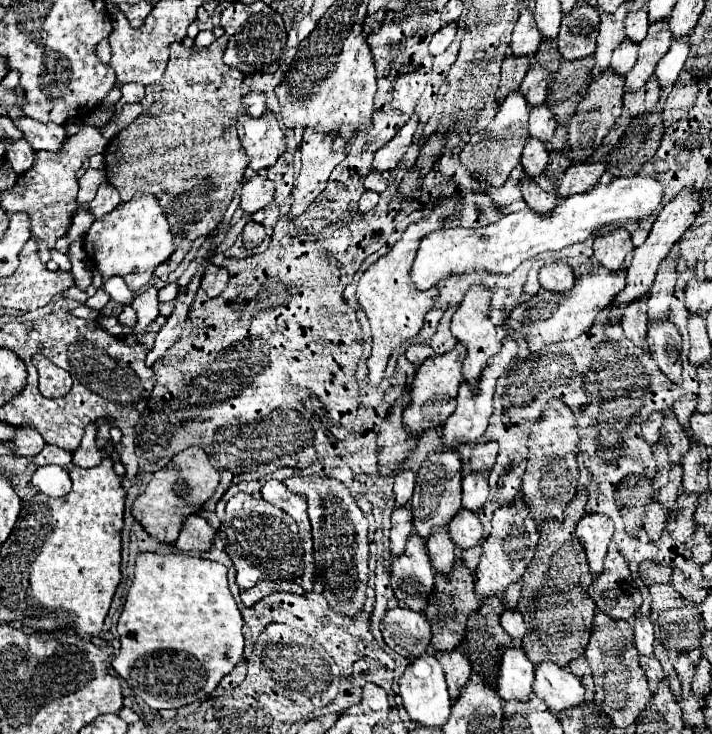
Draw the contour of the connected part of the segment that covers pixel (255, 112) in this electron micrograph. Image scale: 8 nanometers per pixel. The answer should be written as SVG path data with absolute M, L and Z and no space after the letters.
M250 91L248 95L244 95L242 99L244 103L244 109L250 117L260 117L264 111L266 111L266 105L264 105L264 95L260 91Z

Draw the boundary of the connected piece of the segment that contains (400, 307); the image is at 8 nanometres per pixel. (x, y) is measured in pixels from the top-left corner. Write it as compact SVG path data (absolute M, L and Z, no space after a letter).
M456 197L446 199L428 217L424 217L416 223L410 223L408 229L402 233L402 237L392 245L392 249L362 273L362 277L358 281L356 297L358 297L358 305L364 309L368 321L370 321L370 327L372 327L374 347L372 347L372 355L368 357L368 383L370 385L380 385L392 351L396 347L400 347L404 341L408 341L420 333L422 323L424 323L424 315L436 303L436 295L438 295L436 287L432 287L428 291L418 291L414 287L414 283L410 281L410 269L412 269L412 263L416 257L416 249L418 249L420 239L424 235L440 229L446 217L452 219L460 211L462 211L462 205L458 203Z

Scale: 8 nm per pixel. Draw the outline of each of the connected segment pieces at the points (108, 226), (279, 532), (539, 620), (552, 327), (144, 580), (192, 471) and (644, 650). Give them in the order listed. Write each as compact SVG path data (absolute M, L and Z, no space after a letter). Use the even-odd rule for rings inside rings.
M138 193L130 201L120 203L114 211L92 223L90 231L84 237L84 251L102 273L102 281L118 275L126 281L130 291L140 291L148 287L154 267L164 263L172 255L174 243L170 225L156 197Z
M268 481L262 487L262 497L268 503L248 493L236 493L226 503L226 515L220 525L224 551L228 553L236 569L236 585L240 589L248 589L248 591L242 591L244 605L254 605L264 595L270 595L274 591L290 591L290 593L302 595L304 591L312 591L312 585L314 585L312 533L310 533L310 521L306 513L306 499L290 493L288 487L280 481ZM298 529L300 529L300 537L298 537ZM302 557L306 567L302 563ZM300 575L302 575L302 583L300 583L302 587L294 583L294 579ZM264 579L272 579L272 581L264 581Z
M578 493L574 501L570 501L570 505L566 507L564 519L552 519L540 525L540 541L532 561L534 565L530 565L530 569L522 577L524 585L518 611L522 613L528 629L522 639L522 649L534 665L542 661L552 661L558 667L566 667L572 659L580 657L588 645L594 619L594 601L588 595L592 575L588 571L584 549L574 535L576 523L584 515L584 505L586 495Z
M622 265L618 271L608 271L606 267L594 269L586 275L582 275L574 287L574 291L564 293L564 295L552 295L550 299L544 299L542 303L534 307L524 307L520 305L506 321L508 329L516 329L522 331L530 351L538 351L546 345L554 345L554 343L562 343L562 341L574 341L576 337L580 337L582 333L586 333L596 315L600 313L598 309L604 309L606 305L612 303L612 299L616 297L616 293L620 293L624 289L624 277L626 277L626 265Z
M138 553L134 581L118 619L120 653L112 667L152 709L178 709L210 697L220 679L242 659L242 615L228 589L228 569L222 563L180 553Z
M188 447L182 453L174 455L172 461L152 475L152 481L138 495L132 507L132 515L140 521L140 525L160 543L174 543L180 533L182 519L196 513L216 491L220 481L218 471L210 465L202 447Z
M636 619L634 621L634 645L640 655L652 655L654 653L654 627L648 619Z

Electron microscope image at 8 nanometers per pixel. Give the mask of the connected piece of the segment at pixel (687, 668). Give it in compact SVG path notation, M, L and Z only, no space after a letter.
M668 651L669 658L673 663L673 667L680 681L681 690L691 689L692 679L695 673L695 666L690 660L690 653L676 653L676 651Z

